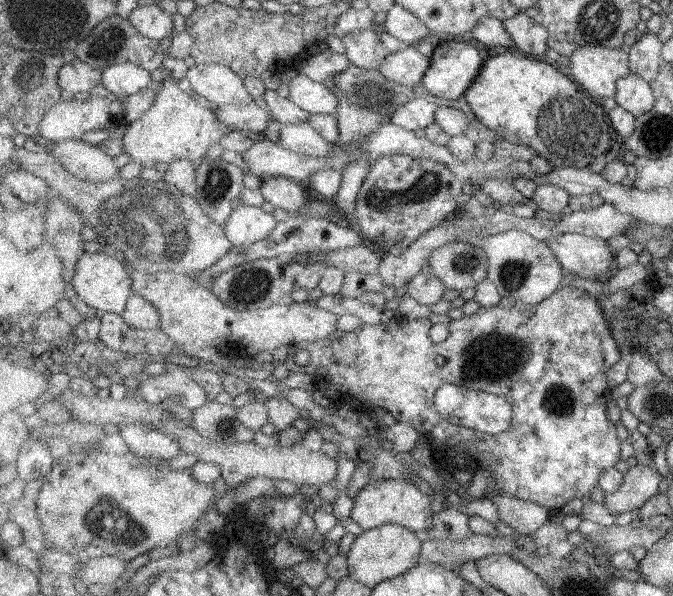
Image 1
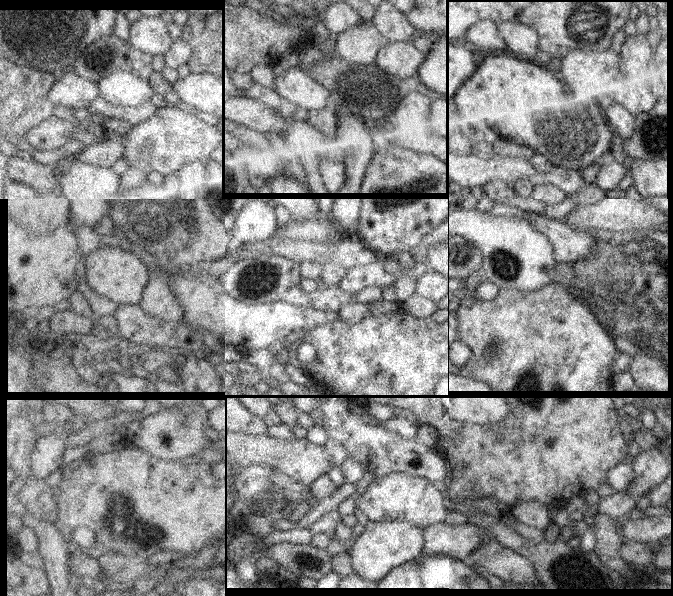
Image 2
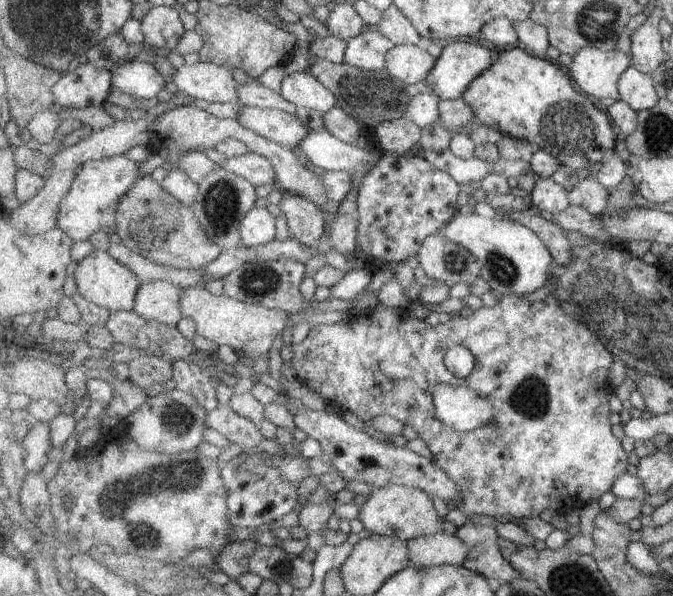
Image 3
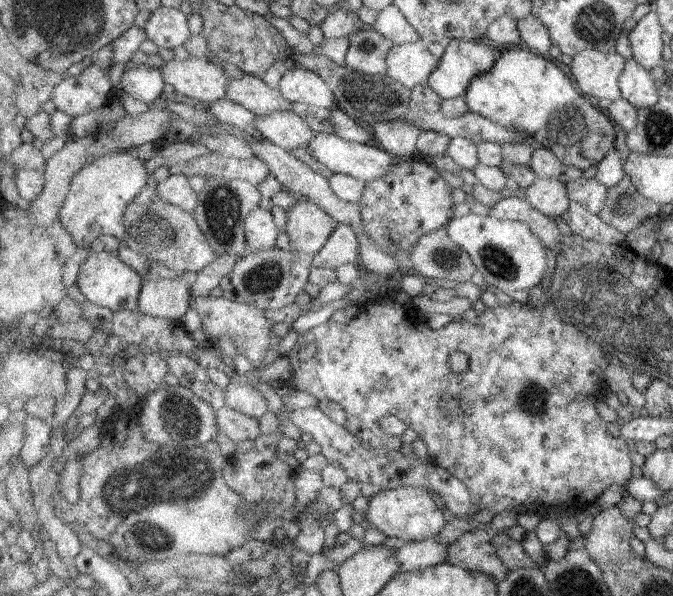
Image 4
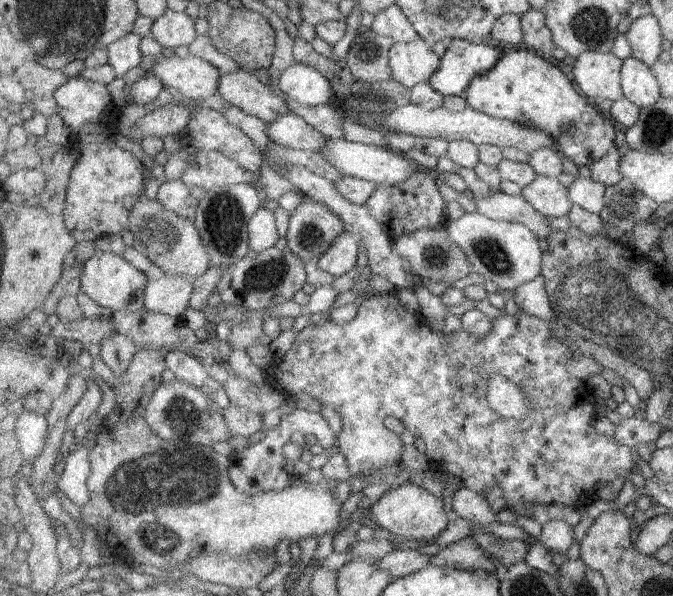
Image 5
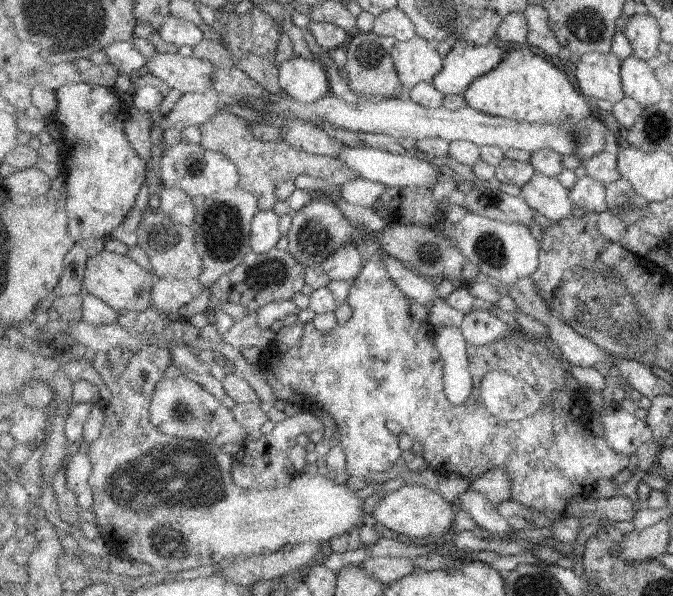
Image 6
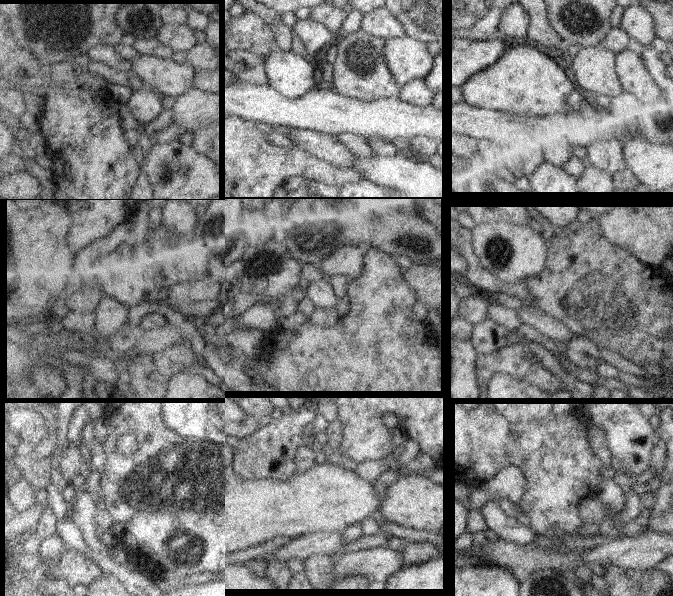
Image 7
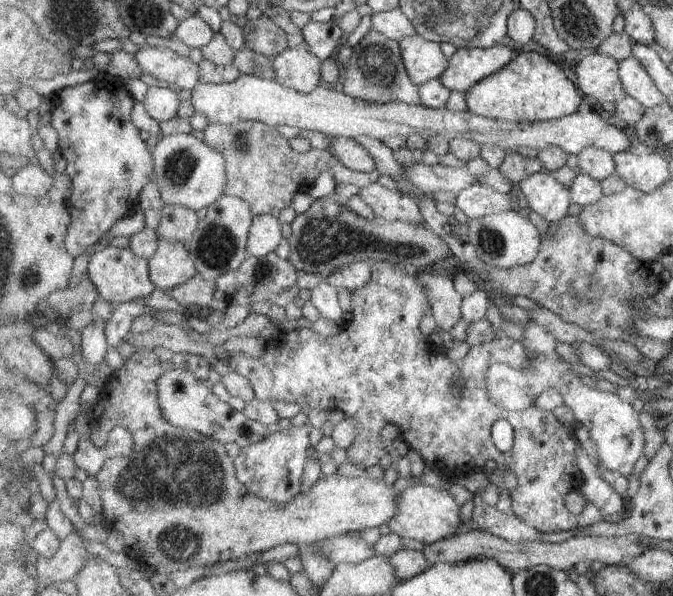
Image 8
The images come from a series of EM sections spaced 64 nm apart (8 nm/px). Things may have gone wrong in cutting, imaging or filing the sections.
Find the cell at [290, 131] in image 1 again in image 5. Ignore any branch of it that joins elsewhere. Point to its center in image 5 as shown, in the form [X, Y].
[378, 165]

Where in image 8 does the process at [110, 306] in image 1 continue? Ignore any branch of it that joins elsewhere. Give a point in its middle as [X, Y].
[119, 275]

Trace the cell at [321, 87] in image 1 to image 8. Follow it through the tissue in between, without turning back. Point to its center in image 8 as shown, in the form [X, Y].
[299, 69]

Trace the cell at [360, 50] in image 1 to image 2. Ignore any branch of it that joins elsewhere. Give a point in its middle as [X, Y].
[361, 45]

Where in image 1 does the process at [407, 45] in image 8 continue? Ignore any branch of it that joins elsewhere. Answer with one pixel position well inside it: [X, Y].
[407, 67]

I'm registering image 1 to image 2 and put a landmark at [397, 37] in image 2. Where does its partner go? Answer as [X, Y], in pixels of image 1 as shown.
[405, 42]

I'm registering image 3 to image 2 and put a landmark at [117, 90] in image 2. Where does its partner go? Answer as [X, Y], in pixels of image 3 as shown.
[125, 80]

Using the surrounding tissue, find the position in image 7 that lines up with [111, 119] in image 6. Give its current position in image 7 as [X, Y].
[100, 124]

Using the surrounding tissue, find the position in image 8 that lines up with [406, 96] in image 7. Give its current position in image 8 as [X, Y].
[418, 97]

